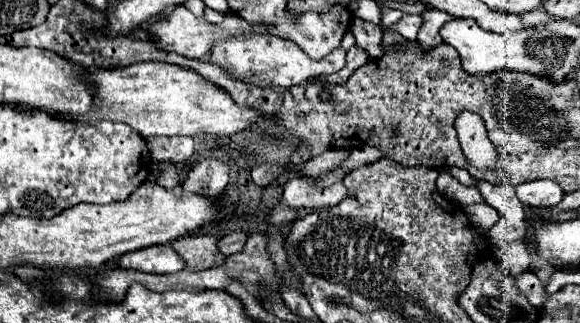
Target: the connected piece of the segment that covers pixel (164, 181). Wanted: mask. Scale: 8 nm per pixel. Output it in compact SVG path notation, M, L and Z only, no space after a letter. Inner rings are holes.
M167 162L167 166L165 166L165 170L155 178L157 180L157 184L159 186L163 186L163 188L175 188L175 186L181 186L181 184L177 184L177 170L175 170L175 164L173 162Z

